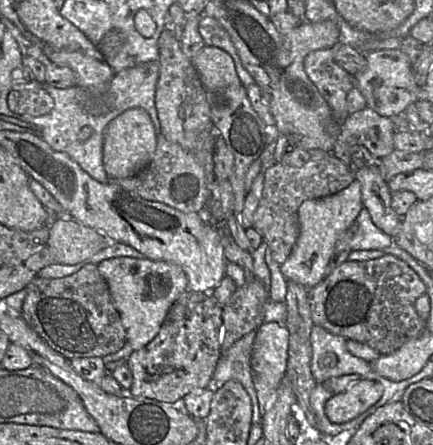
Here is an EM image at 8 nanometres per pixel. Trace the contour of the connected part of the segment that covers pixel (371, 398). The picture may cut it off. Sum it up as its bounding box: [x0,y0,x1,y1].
[325,379,383,423]

